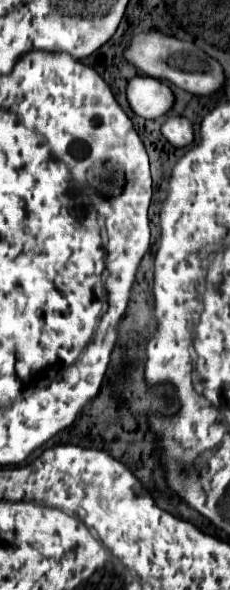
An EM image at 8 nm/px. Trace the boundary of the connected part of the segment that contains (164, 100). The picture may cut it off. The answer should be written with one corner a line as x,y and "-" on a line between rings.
133,77
125,91
131,109
145,119
157,119
165,115
173,105
171,89
151,77

